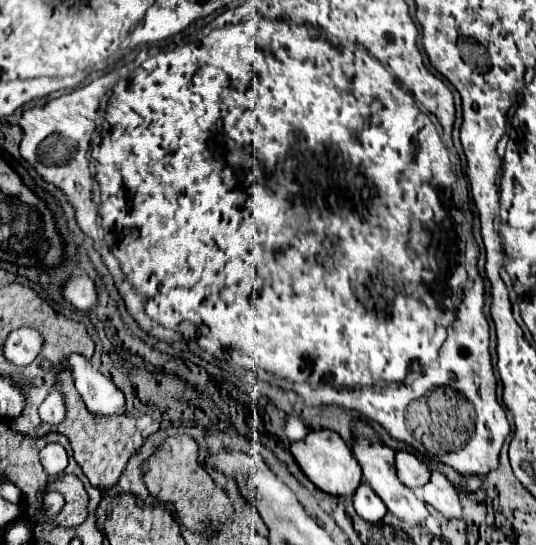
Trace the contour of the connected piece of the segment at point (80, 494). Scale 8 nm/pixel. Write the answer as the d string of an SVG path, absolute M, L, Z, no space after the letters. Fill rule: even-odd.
M59 476L55 482L47 486L47 490L59 492L65 498L62 511L49 523L71 528L79 526L87 518L87 492L81 488L79 478Z

